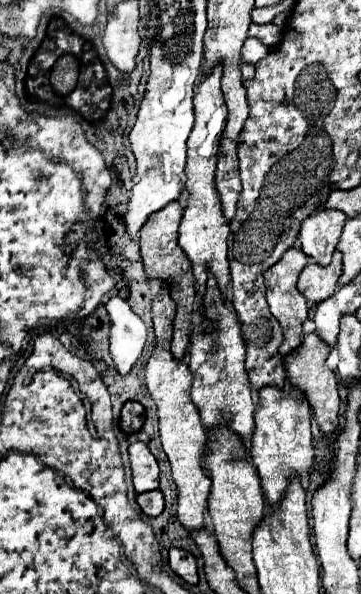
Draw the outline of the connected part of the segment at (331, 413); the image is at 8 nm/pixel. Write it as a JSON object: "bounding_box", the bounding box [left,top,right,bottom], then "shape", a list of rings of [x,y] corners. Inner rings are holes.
{"bounding_box":[285,332,339,434],"shape":[[[311,332],[303,338],[303,344],[295,350],[295,354],[285,358],[285,368],[287,368],[287,374],[291,378],[291,384],[305,392],[311,408],[315,410],[319,428],[325,434],[337,432],[337,426],[339,426],[339,418],[337,418],[337,414],[339,414],[339,392],[337,392],[339,382],[337,382],[335,372],[329,370],[325,364],[329,354],[331,354],[331,348],[317,336],[317,332]]]}

